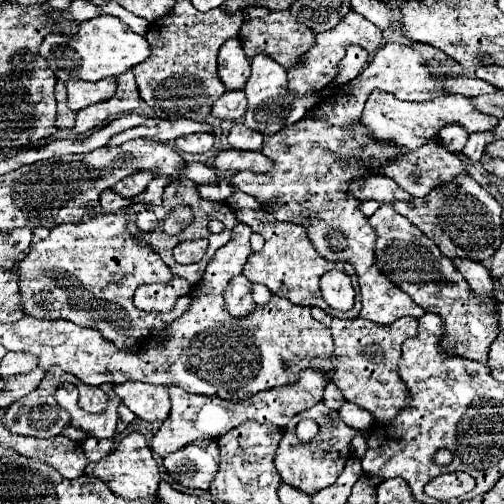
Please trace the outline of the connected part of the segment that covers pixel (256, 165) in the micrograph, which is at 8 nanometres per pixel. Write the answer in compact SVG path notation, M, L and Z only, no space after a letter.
M224 150L214 158L214 168L220 172L240 172L240 170L254 170L262 172L270 168L270 162L264 154L258 152L244 152L244 150Z

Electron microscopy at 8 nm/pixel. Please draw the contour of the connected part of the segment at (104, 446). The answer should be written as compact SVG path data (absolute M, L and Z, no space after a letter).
M86 438L82 442L84 446L84 454L90 462L96 462L100 460L102 456L110 454L114 448L116 448L116 440L114 438L108 438L108 440L98 440L98 438Z

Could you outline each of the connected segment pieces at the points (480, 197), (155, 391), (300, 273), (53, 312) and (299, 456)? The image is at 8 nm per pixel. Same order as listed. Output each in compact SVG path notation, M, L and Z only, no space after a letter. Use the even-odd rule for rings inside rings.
M468 174L458 176L454 182L440 186L438 190L432 190L426 198L396 202L394 210L434 240L440 252L450 260L468 258L482 262L484 258L494 256L502 242L502 206Z
M124 382L114 386L116 396L138 418L146 422L162 422L170 414L170 396L166 386L154 386L144 382Z
M236 210L236 218L238 222L250 226L254 232L258 228L258 232L265 237L264 248L260 252L254 252L250 254L250 258L246 260L246 266L242 270L242 274L250 280L251 283L263 284L277 296L282 298L288 298L292 304L298 304L298 306L318 306L322 308L324 312L332 310L324 298L322 298L322 292L320 292L320 278L332 268L332 270L340 270L340 272L346 272L350 278L352 278L352 286L356 292L354 308L350 312L336 312L334 316L338 318L356 318L362 308L361 294L358 282L356 282L356 274L354 274L354 268L348 264L348 262L326 262L324 258L320 258L310 240L308 240L308 234L306 234L306 228L304 226L298 226L298 224L286 224L286 222L278 222L272 214L266 212L266 210Z
M128 208L118 214L84 214L80 224L62 224L50 232L46 240L36 242L30 246L28 254L18 262L18 284L20 284L20 306L22 312L34 318L44 320L70 320L78 326L94 328L102 332L104 340L112 342L120 350L138 350L146 340L154 336L162 336L164 328L170 326L176 318L190 308L191 296L182 296L177 300L174 310L170 314L146 314L138 310L133 304L134 290L142 284L152 282L168 282L174 274L162 262L162 258L150 252L146 246L136 244L132 236L126 234L126 218Z
M318 402L318 406L302 412L298 418L292 418L284 432L286 434L284 434L284 438L282 438L280 446L278 446L276 460L274 460L276 462L276 468L278 468L278 474L280 474L282 482L286 482L292 488L298 488L298 490L302 490L304 494L310 494L310 496L316 494L318 490L330 486L332 482L336 482L336 478L344 470L346 460L350 458L350 440L356 434L370 436L370 430L358 432L358 430L342 424L342 420L338 418L338 412L328 410L324 406L324 402ZM300 418L310 418L310 420L314 420L320 426L320 432L318 432L318 436L314 440L310 440L310 442L300 442L298 440L296 426L298 426Z

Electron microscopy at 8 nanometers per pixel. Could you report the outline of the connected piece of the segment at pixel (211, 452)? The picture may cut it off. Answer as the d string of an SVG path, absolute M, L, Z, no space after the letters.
M194 440L186 448L162 458L166 472L186 488L208 490L220 462L216 440Z

